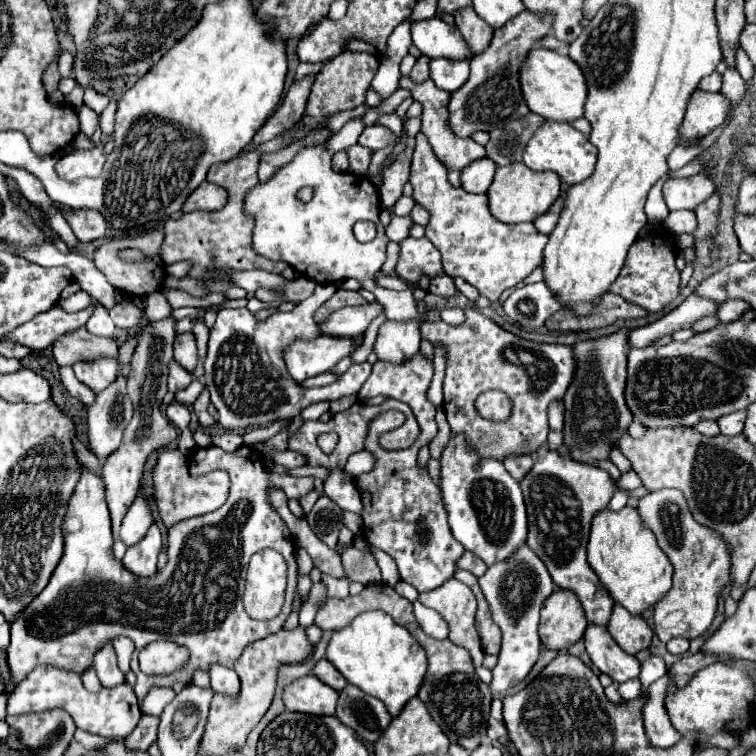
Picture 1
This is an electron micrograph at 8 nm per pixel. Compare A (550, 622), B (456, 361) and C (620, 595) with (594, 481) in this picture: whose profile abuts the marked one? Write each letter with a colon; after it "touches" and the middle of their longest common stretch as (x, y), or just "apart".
A: touches (577, 599)
B: touches (538, 447)
C: touches (589, 563)

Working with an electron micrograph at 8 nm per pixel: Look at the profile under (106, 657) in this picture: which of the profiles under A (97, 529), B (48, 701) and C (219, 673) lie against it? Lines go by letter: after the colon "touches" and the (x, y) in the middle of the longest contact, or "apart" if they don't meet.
A: touches (98, 651)
B: touches (113, 687)
C: apart

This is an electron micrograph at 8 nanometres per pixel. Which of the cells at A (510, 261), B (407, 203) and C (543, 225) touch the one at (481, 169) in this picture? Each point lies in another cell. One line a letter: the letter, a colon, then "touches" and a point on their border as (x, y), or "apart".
A: touches (472, 192)
B: apart
C: apart

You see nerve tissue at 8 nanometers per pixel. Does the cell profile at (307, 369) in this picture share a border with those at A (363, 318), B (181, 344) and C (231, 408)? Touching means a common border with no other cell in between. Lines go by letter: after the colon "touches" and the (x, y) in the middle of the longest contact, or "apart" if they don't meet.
A: touches (338, 335)
B: apart
C: touches (284, 359)

